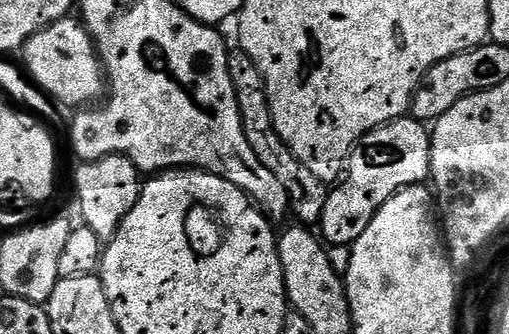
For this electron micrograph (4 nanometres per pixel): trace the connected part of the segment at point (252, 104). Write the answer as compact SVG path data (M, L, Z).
M242 47L232 48L228 52L227 62L229 63L229 79L233 83L233 91L237 95L237 107L241 111L241 127L245 131L245 139L249 139L249 147L253 147L253 155L257 155L257 159L261 159L261 164L276 177L277 183L281 183L281 187L287 196L290 212L293 217L295 213L296 219L299 220L296 222L307 227L318 226L321 215L325 211L329 192L328 186L319 181L317 175L313 175L313 171L309 171L309 167L305 167L305 163L301 163L301 159L297 159L297 155L293 155L293 151L283 142L281 135L277 135L269 107L269 95L265 87L265 79L261 75L261 71L257 71L257 63L253 63L253 59L249 59L249 55Z

